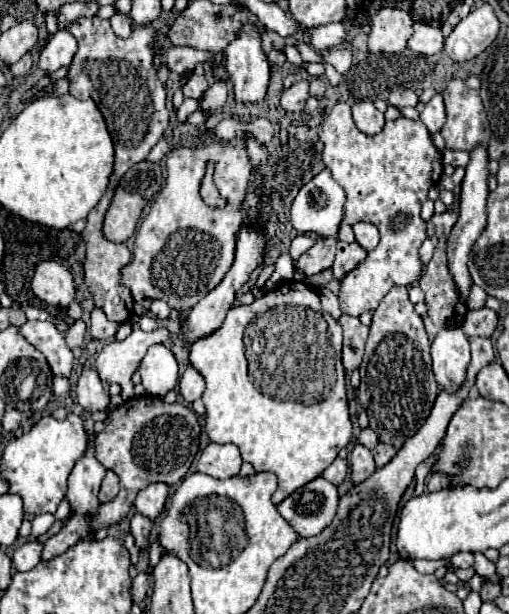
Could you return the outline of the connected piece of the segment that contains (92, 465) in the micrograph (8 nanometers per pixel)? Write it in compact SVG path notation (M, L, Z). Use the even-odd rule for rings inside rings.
M87 442L87 450L77 460L75 468L69 474L69 490L67 490L67 500L71 502L71 510L77 514L89 514L97 512L99 500L99 486L105 476L107 468L95 458L95 442Z

